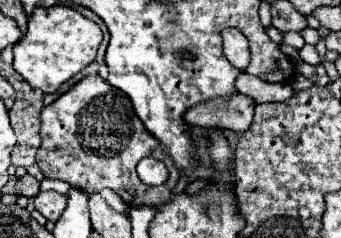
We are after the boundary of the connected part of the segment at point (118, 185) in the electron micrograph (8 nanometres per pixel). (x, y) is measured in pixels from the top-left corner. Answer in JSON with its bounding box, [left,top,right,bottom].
[36,74,180,208]

